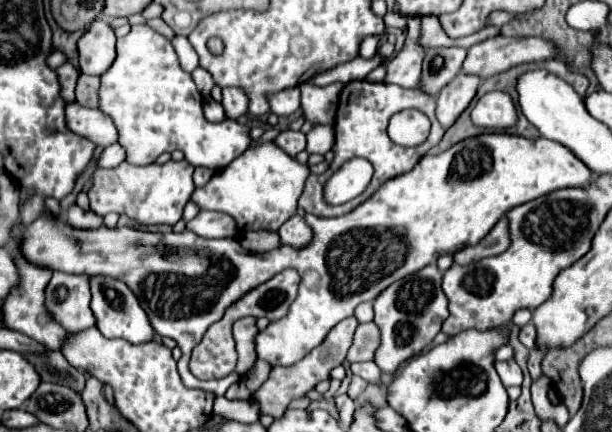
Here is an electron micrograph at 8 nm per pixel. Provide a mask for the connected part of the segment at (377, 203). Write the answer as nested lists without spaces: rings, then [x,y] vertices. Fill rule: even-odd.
[[[481,134],[475,138],[463,140],[437,156],[423,158],[419,166],[415,166],[411,172],[401,174],[399,178],[391,178],[391,182],[381,185],[381,188],[375,192],[375,196],[371,196],[359,208],[355,208],[353,212],[341,218],[319,218],[313,214],[305,214],[305,222],[313,230],[313,240],[299,250],[295,250],[293,246],[281,244],[279,248],[271,252],[255,254],[255,252],[243,250],[235,238],[201,238],[189,230],[181,234],[175,234],[175,232],[151,234],[151,232],[141,232],[133,228],[109,230],[103,226],[99,230],[75,230],[63,220],[51,218],[51,214],[45,214],[43,218],[35,220],[27,228],[25,226],[23,228],[17,226],[17,228],[23,234],[23,254],[39,266],[47,266],[47,268],[69,272],[69,274],[87,274],[87,276],[105,274],[105,276],[113,276],[117,280],[127,282],[127,286],[131,286],[131,290],[139,298],[141,308],[147,312],[153,330],[159,336],[173,338],[177,346],[181,348],[183,356],[179,360],[179,376],[183,384],[187,388],[199,388],[215,396],[224,396],[232,384],[239,382],[253,368],[253,364],[257,362],[257,352],[259,352],[259,358],[267,360],[271,366],[275,364],[291,366],[299,362],[303,356],[307,356],[313,348],[317,348],[323,342],[323,338],[329,334],[329,330],[335,324],[353,316],[355,308],[361,302],[373,302],[387,286],[391,286],[393,282],[405,276],[419,272],[421,268],[429,264],[435,264],[437,258],[443,254],[455,254],[463,250],[465,246],[479,244],[479,240],[483,240],[487,232],[495,226],[495,222],[511,208],[525,204],[529,200],[535,200],[539,196],[545,196],[549,192],[561,190],[561,188],[587,188],[591,184],[591,178],[593,178],[591,170],[583,166],[583,162],[559,142],[553,142],[547,138],[539,138],[533,142],[533,140],[511,136],[511,134]],[[287,268],[295,268],[301,276],[299,296],[295,304],[291,304],[289,314],[283,320],[271,322],[267,330],[263,332],[257,330],[257,318],[251,318],[251,316],[239,318],[233,324],[233,338],[235,338],[237,354],[239,354],[237,368],[222,379],[197,380],[189,372],[189,358],[191,358],[193,346],[199,344],[199,340],[202,340],[209,326],[220,320],[226,309],[247,292]]]

